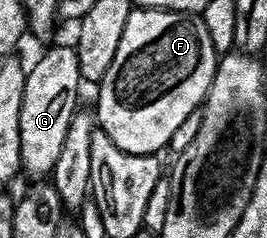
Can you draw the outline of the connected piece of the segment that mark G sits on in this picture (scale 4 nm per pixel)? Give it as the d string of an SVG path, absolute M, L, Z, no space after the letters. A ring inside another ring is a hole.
M66 44L50 48L34 65L29 65L24 82L24 98L20 102L21 171L32 178L46 178L53 173L56 158L64 147L64 137L78 104L78 87L84 81L80 74L77 51ZM78 104L78 105L77 105Z

